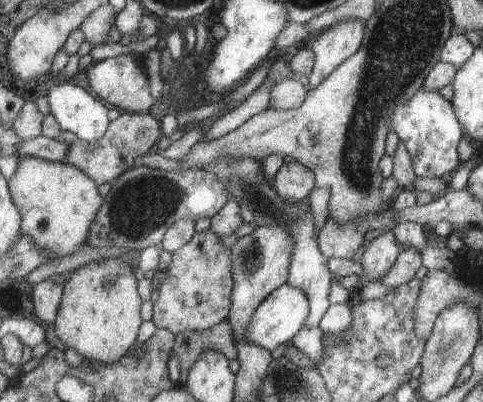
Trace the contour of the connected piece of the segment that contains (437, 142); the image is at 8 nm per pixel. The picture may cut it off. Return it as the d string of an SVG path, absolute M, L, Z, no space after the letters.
M421 87L411 97L411 101L395 111L391 117L390 129L407 146L417 176L445 179L447 173L451 175L461 167L457 143L461 143L461 139L466 137L465 129L457 117L452 101L445 99L438 91L427 91L425 87Z

